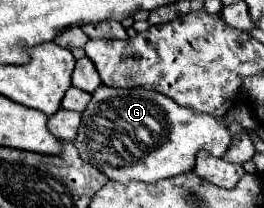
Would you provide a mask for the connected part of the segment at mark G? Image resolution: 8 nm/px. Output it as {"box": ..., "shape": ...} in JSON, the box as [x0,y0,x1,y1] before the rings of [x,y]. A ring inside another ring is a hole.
{"box":[75,84,233,184],"shape":[[[101,84],[99,90],[93,92],[89,106],[81,114],[81,126],[75,138],[75,148],[79,150],[79,156],[85,162],[95,166],[109,180],[115,180],[119,184],[129,184],[133,180],[151,184],[163,178],[191,172],[195,164],[195,154],[199,150],[207,150],[211,156],[223,156],[231,140],[233,134],[227,130],[225,124],[221,124],[221,120],[209,114],[195,114],[187,108],[181,108],[171,98],[159,92],[151,92],[145,88],[125,90],[125,88],[111,88]]]}

